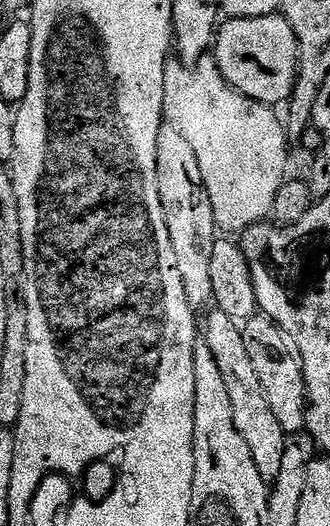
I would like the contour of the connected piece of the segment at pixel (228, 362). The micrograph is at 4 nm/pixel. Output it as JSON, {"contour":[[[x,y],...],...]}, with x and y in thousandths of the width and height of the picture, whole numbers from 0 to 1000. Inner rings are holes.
{"contour":[[[645,587],[630,599],[624,650],[679,711],[685,740],[697,745],[697,778],[709,785],[709,808],[721,823],[733,823],[745,846],[758,846],[758,865],[770,869],[770,884],[782,884],[782,899],[794,899],[803,918],[821,922],[833,918],[852,892],[867,821],[855,816],[818,762],[806,762],[767,662],[730,616],[664,587]]]}

